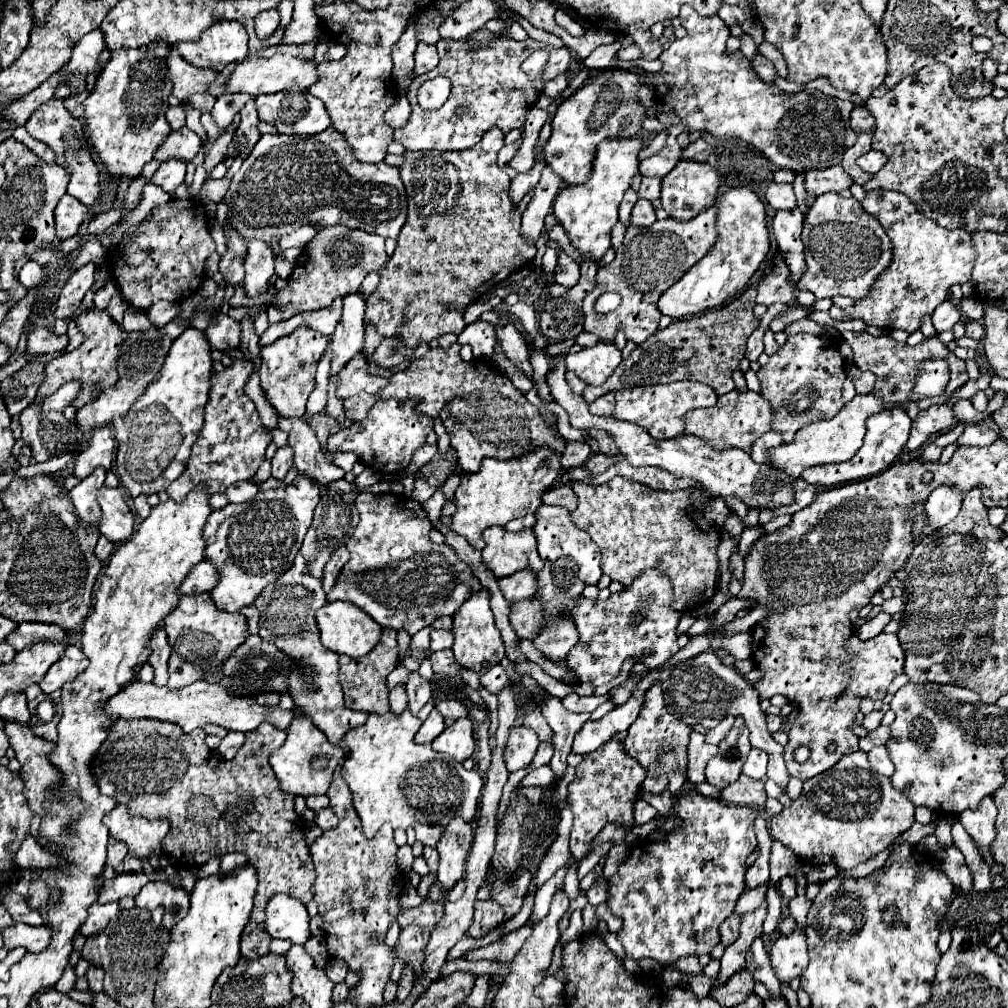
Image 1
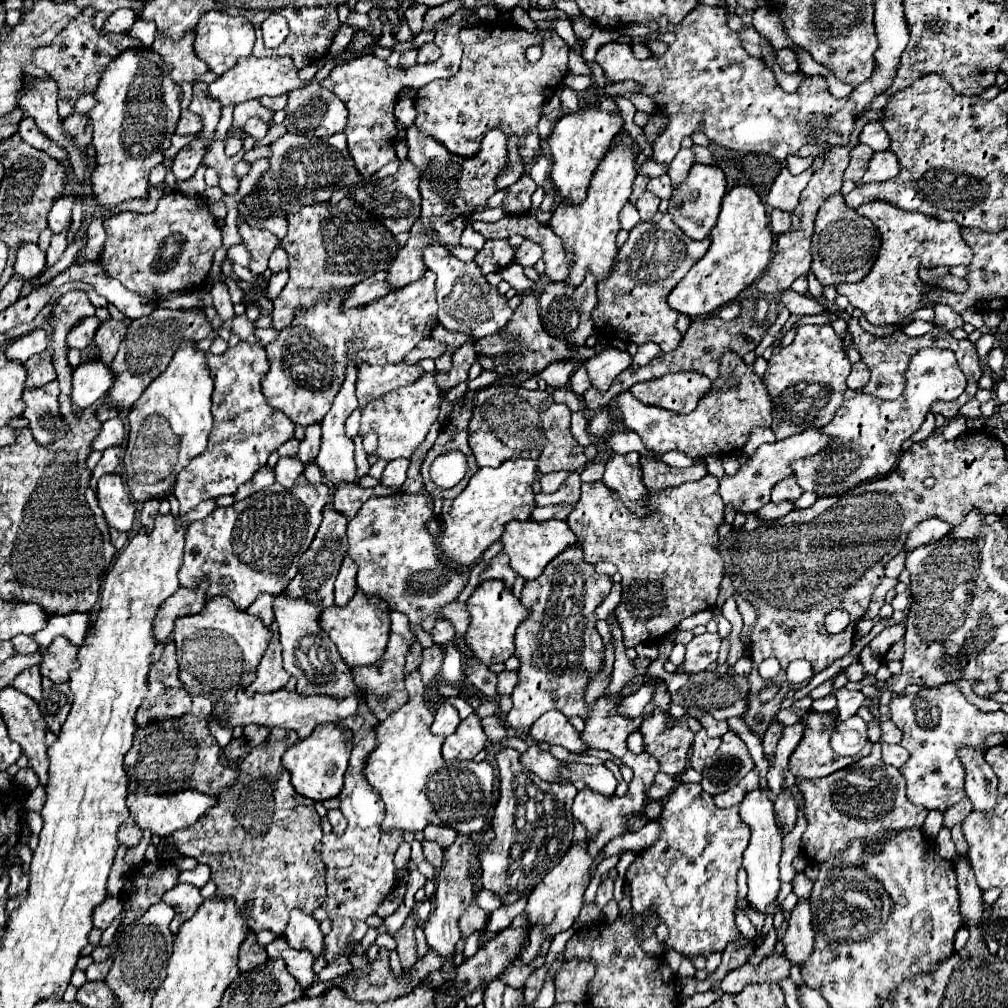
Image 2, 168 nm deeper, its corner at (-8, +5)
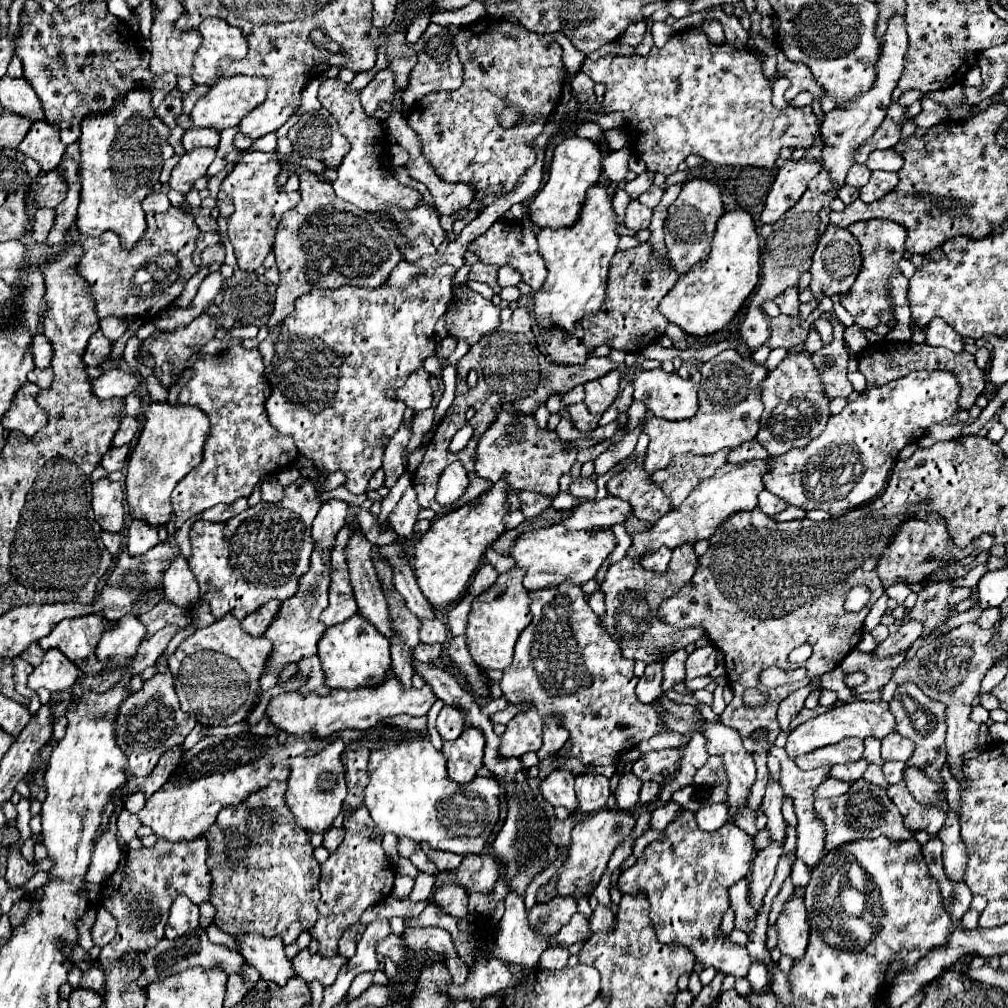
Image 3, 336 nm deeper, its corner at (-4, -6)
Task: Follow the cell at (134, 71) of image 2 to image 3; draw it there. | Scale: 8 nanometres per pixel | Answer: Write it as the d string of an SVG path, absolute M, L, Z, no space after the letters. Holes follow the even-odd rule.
M131 91L115 103L111 113L91 115L81 123L81 203L77 211L77 229L81 235L99 237L103 231L113 231L119 235L121 247L131 249L145 233L147 221L141 201L159 181L163 161L175 153L167 143L171 129L155 117L149 101L151 95L145 91Z

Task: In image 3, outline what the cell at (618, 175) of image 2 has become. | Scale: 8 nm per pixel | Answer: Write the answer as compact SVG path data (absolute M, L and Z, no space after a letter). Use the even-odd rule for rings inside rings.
M593 185L587 191L585 205L581 209L579 221L565 229L541 229L537 233L539 253L545 259L547 279L539 291L533 293L533 315L541 331L563 331L571 337L577 323L587 315L593 315L605 299L609 261L617 251L619 235L615 233L615 213L607 189L603 185Z

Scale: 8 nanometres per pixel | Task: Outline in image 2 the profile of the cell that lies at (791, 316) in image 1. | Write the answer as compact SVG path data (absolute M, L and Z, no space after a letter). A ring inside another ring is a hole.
M793 290L783 292L781 302L785 304L785 308L793 314L793 316L813 316L813 314L831 314L823 304L819 304L815 298L805 296L805 294L797 294Z

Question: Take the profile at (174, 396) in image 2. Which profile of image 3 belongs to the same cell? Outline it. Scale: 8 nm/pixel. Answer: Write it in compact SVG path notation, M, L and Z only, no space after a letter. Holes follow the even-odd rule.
M149 403L143 421L143 431L127 465L127 503L133 519L141 519L151 527L159 527L173 519L169 499L171 491L201 461L203 441L207 439L209 431L209 417L201 409L189 405Z

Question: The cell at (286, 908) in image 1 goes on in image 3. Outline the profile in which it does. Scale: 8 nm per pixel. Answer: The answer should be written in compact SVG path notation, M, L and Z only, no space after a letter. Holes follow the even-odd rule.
M305 949L291 963L293 963L295 973L301 979L305 979L307 983L317 979L319 983L323 983L327 987L327 985L331 985L335 981L337 973L347 963L347 959L341 957L341 955L335 955L335 957L321 957L319 953L311 955L309 949Z

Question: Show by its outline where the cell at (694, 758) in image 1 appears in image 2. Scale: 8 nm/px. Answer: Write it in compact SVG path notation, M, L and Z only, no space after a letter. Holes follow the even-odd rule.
M701 728L695 734L695 740L693 740L693 746L691 746L691 756L689 756L691 766L697 772L701 772L705 768L705 760L717 752L719 744L721 744L721 738L709 738L707 732Z

